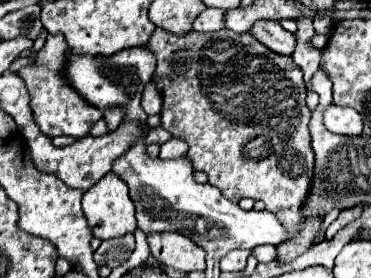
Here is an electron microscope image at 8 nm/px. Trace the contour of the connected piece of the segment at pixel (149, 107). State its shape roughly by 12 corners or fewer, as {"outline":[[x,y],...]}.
{"outline":[[150,82],[142,96],[146,114],[160,114],[162,94]]}

